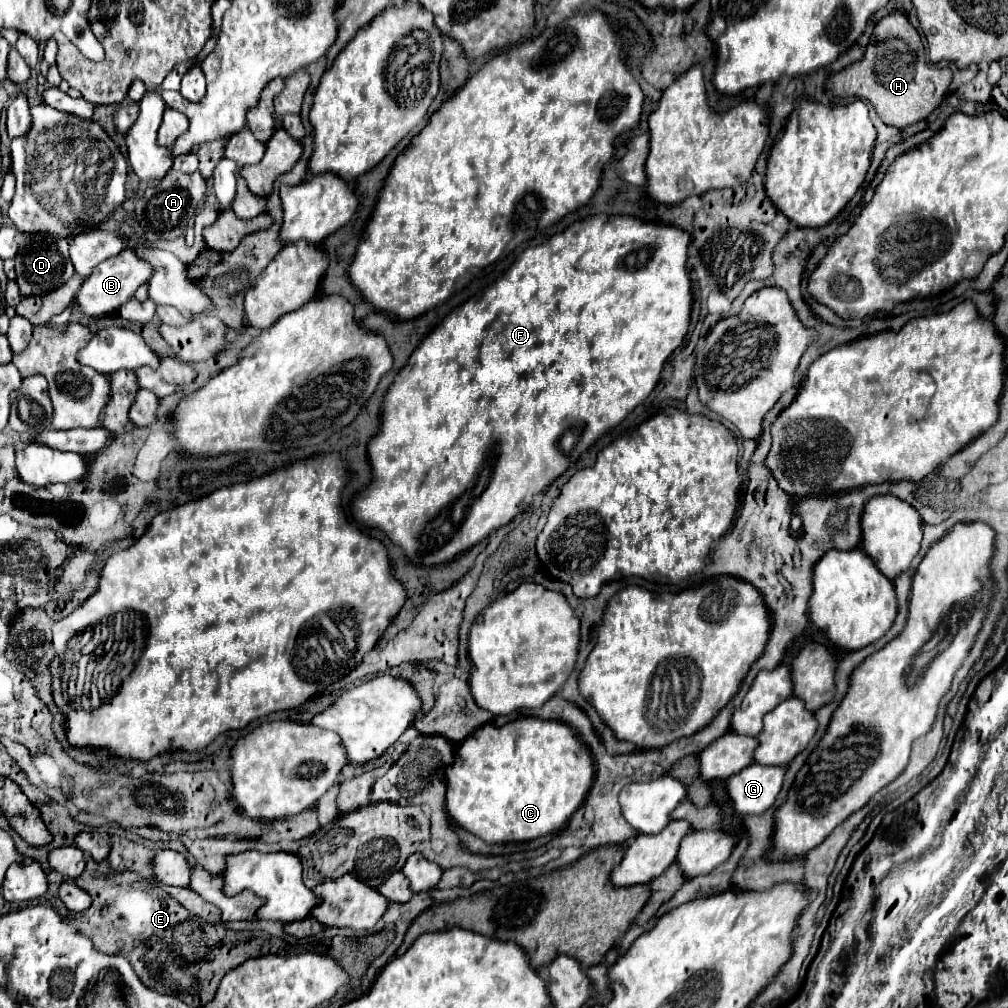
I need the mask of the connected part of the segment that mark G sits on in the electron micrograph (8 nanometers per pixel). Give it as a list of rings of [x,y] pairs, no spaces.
[[[752,763],[728,779],[728,795],[740,815],[760,815],[770,809],[784,785],[784,767]]]

